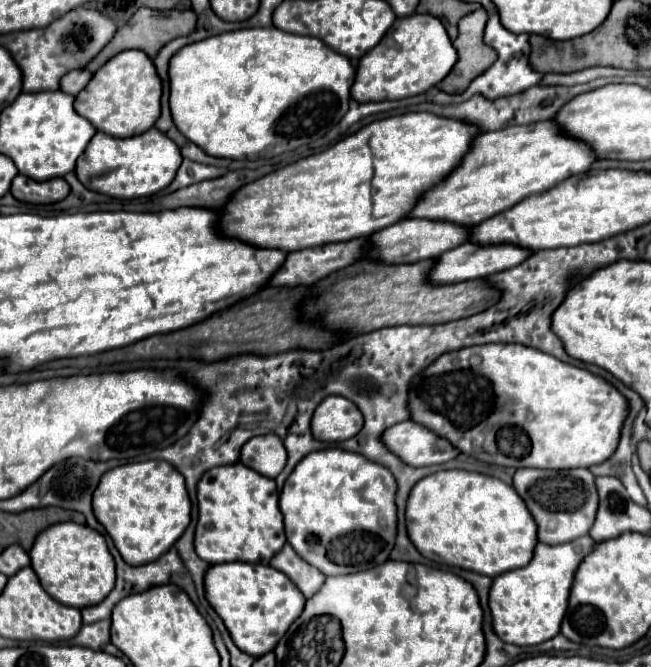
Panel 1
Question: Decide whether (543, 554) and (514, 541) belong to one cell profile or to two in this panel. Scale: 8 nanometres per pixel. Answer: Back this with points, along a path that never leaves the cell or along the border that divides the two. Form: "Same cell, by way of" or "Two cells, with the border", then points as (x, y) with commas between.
Two cells, with the border (493, 578), (527, 564), (531, 560), (535, 544), (539, 542)

